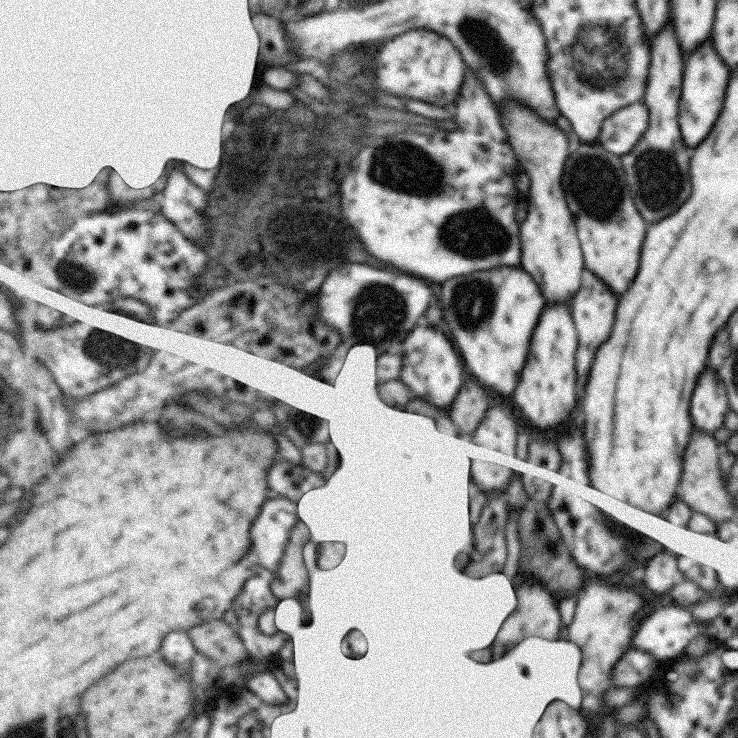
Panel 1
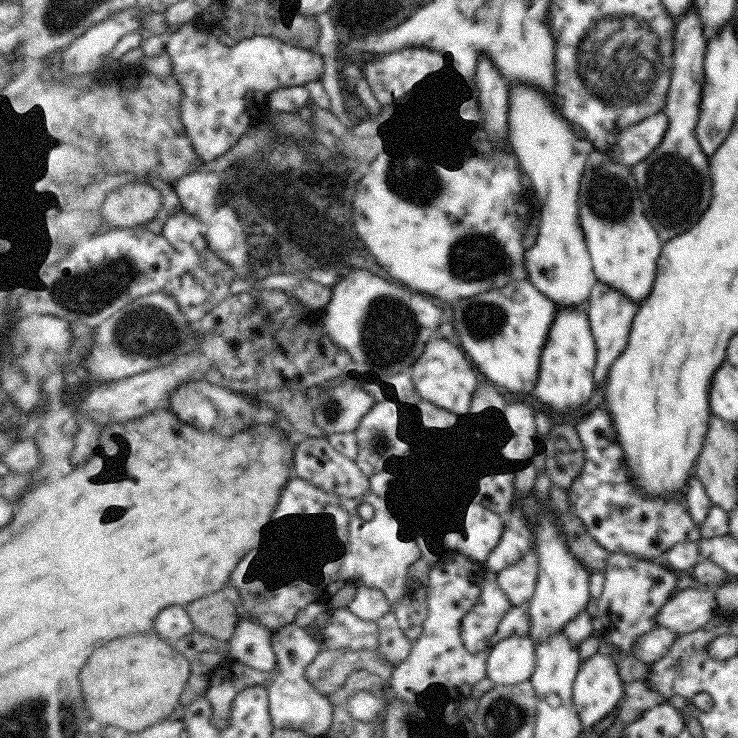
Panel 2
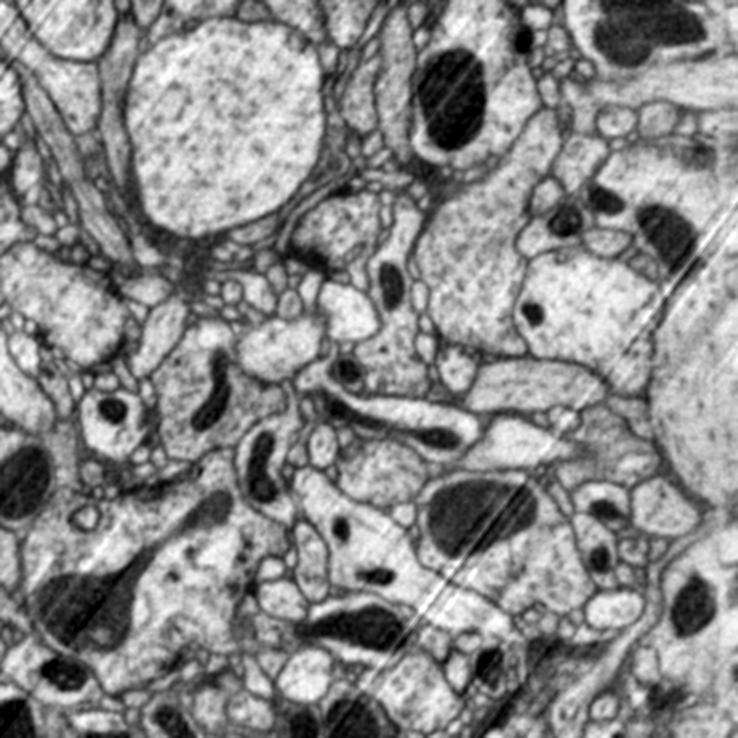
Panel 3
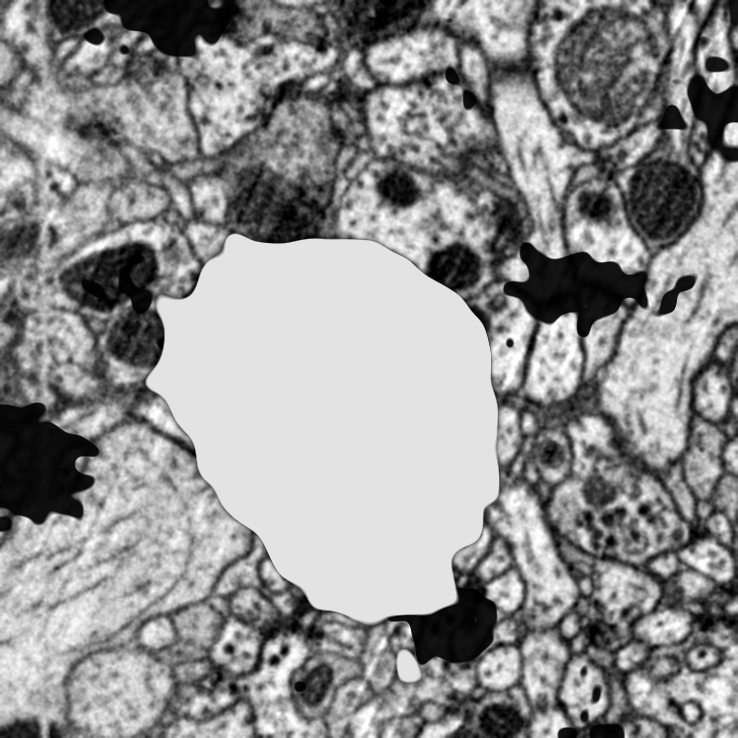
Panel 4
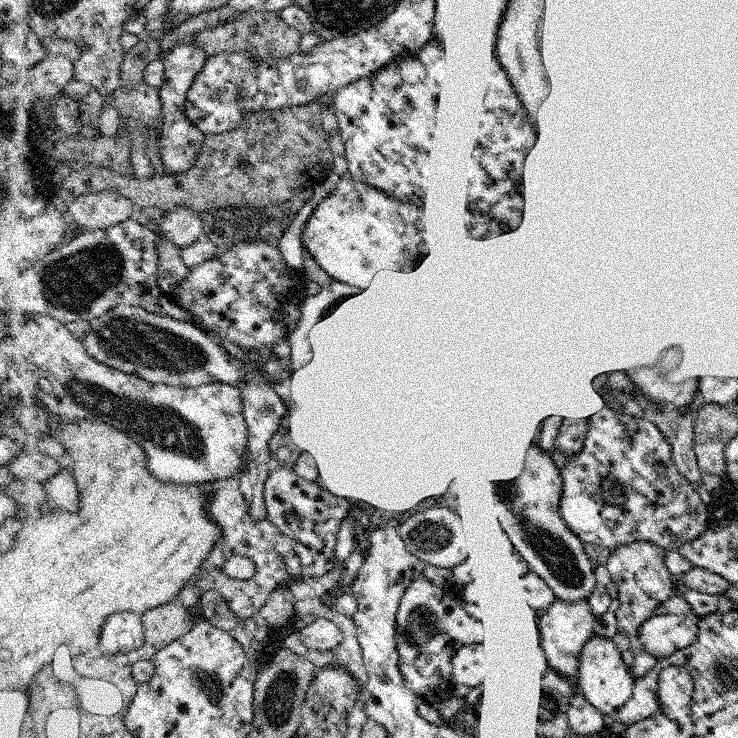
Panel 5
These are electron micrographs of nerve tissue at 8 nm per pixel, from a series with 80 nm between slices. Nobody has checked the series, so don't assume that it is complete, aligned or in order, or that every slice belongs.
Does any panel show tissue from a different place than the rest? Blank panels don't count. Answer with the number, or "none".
3

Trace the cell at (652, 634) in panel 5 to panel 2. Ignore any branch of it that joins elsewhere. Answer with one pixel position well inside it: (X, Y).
(689, 611)

